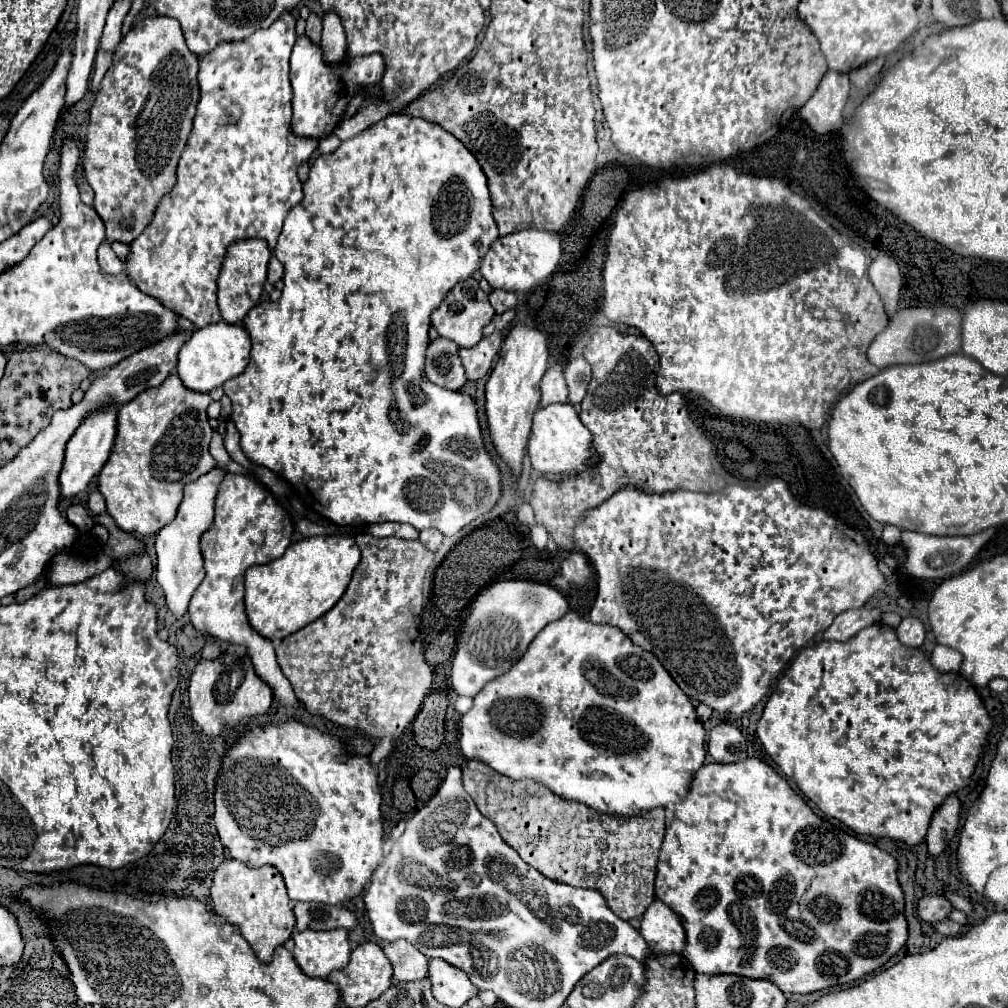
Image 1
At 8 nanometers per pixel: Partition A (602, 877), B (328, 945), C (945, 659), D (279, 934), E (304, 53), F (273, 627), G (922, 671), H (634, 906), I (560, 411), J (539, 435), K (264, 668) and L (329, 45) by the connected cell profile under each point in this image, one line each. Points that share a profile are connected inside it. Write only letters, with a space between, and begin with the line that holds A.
A H
B
C
D
E
F
G
I J
K
L

